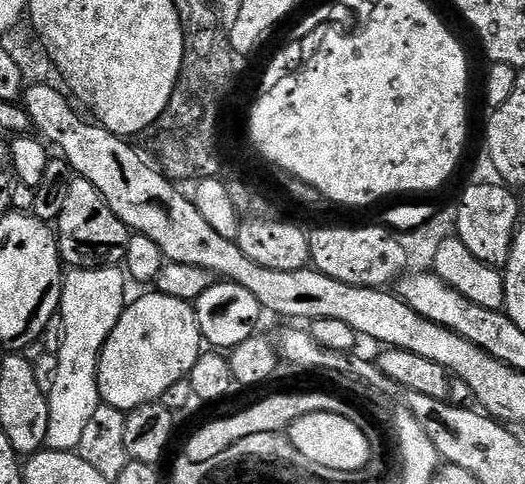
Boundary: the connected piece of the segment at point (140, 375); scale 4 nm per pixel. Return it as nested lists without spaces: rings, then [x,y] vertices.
[[[157,292],[146,294],[143,298],[136,299],[135,302],[133,299],[127,305],[126,311],[120,316],[120,320],[116,320],[116,328],[112,328],[112,336],[108,336],[108,340],[100,352],[100,360],[98,361],[98,397],[103,403],[125,412],[135,410],[137,406],[143,406],[149,402],[157,402],[164,396],[164,392],[168,392],[168,388],[172,388],[172,384],[176,384],[176,380],[187,377],[192,372],[196,360],[202,353],[204,353],[204,339],[200,332],[200,324],[196,320],[196,312],[191,303],[176,300],[176,296],[164,296]]]

